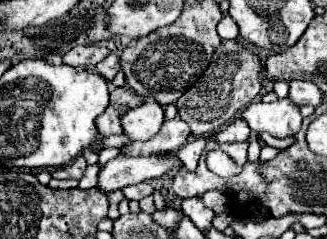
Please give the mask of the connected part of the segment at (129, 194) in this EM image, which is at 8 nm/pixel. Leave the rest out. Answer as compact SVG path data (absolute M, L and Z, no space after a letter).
M137 183L137 185L131 185L131 187L127 187L127 189L123 189L123 195L125 195L125 199L137 199L137 201L141 201L143 197L149 197L149 195L153 195L153 187L149 185L149 183Z

